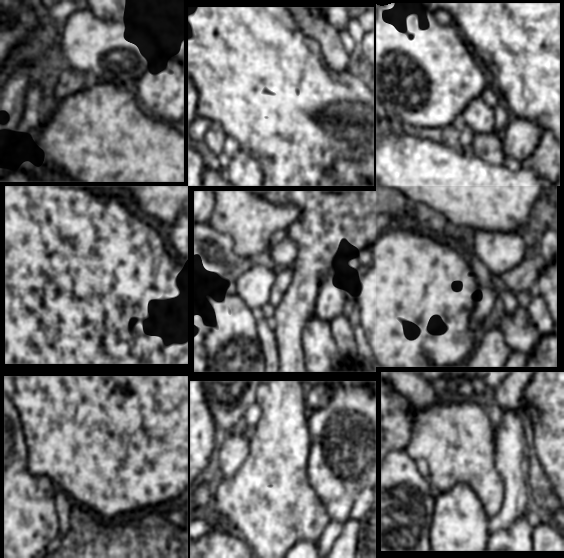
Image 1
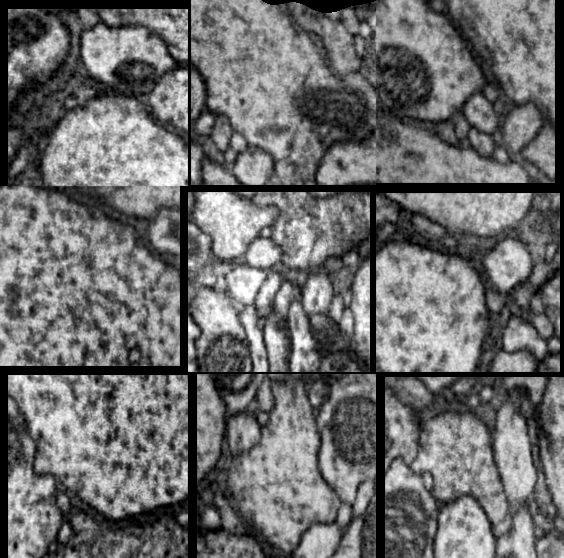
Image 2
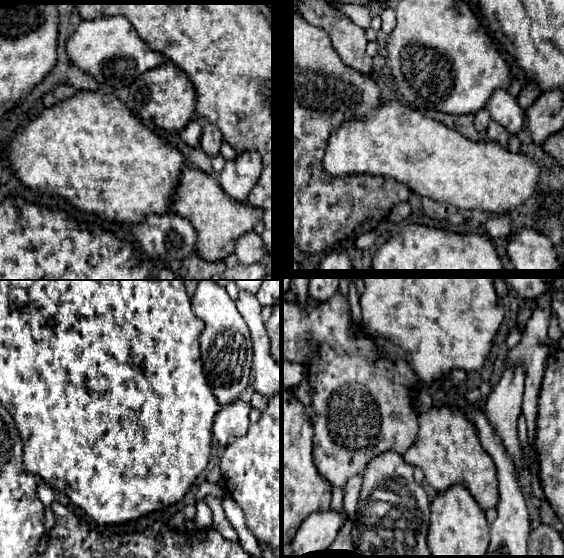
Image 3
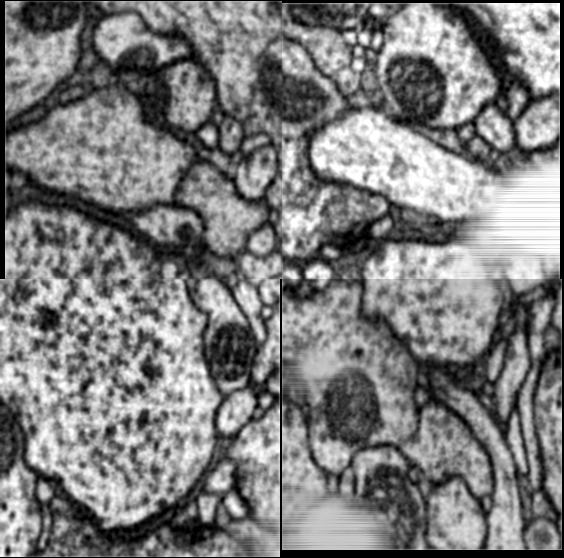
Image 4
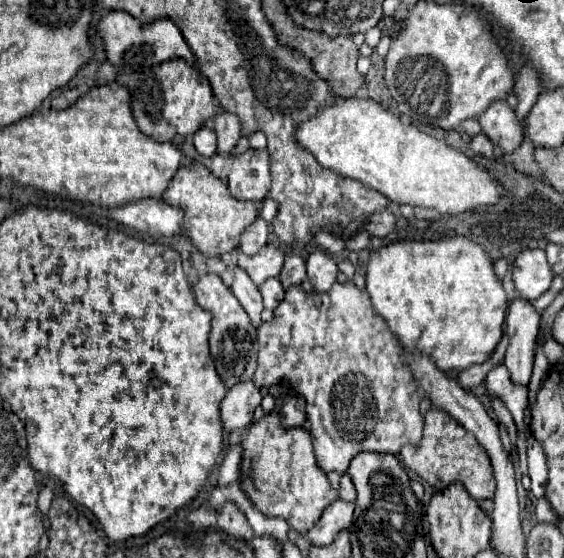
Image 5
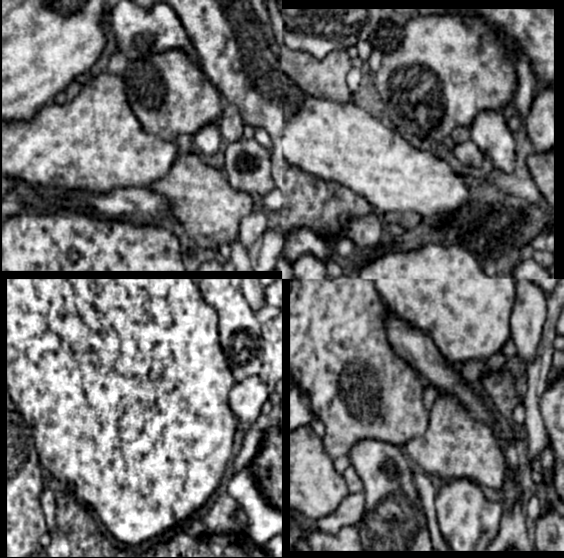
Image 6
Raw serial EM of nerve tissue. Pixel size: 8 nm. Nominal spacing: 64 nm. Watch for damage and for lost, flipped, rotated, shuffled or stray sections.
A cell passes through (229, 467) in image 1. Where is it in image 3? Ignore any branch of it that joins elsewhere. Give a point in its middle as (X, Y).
(232, 422)

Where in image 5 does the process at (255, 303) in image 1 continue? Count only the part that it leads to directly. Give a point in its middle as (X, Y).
(266, 264)

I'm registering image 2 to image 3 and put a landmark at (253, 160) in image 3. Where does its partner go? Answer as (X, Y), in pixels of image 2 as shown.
(267, 154)

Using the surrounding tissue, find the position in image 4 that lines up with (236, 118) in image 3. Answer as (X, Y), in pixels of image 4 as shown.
(252, 114)

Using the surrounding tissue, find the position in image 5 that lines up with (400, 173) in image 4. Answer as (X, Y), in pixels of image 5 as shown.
(404, 171)

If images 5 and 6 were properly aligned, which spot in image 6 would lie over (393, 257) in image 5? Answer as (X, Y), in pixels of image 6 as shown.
(383, 266)

